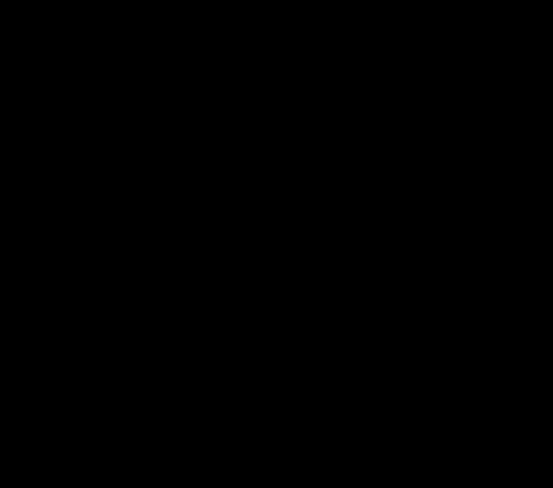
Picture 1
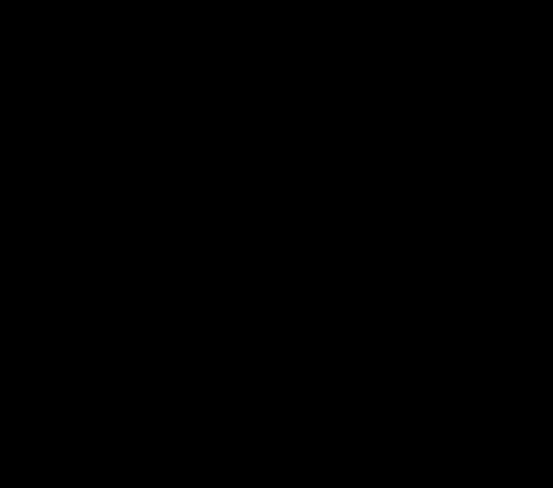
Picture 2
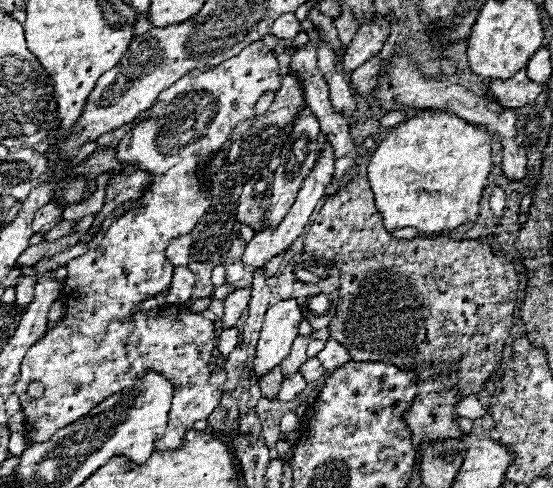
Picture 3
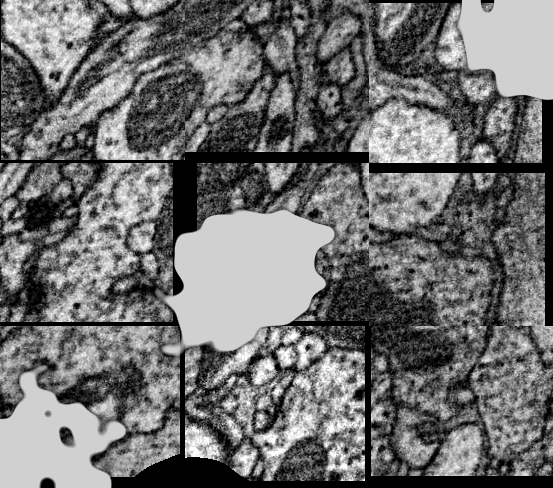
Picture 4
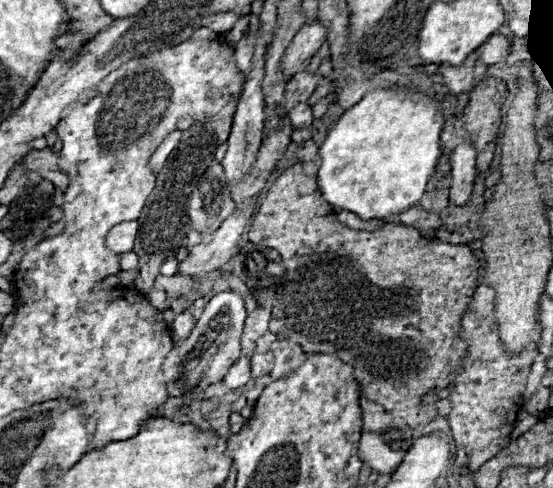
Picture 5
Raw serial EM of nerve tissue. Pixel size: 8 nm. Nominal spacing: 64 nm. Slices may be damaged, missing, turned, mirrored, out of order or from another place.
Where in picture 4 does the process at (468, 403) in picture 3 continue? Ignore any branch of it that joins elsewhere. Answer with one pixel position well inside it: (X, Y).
(464, 395)

